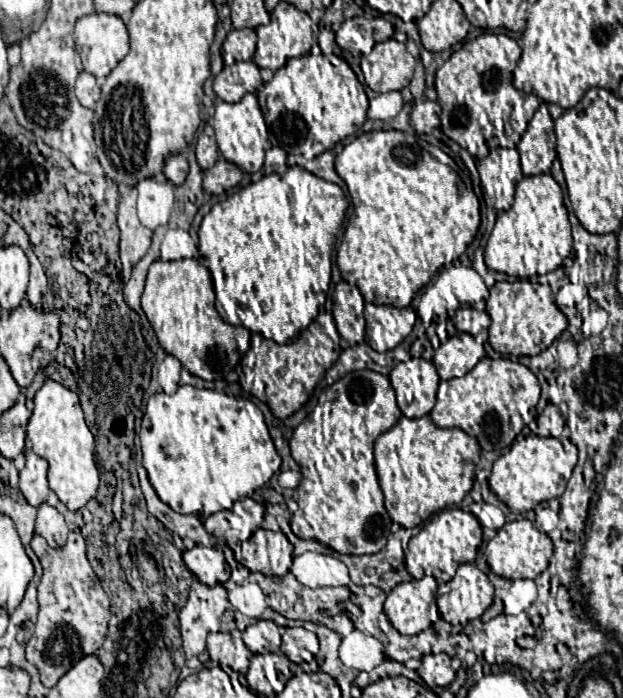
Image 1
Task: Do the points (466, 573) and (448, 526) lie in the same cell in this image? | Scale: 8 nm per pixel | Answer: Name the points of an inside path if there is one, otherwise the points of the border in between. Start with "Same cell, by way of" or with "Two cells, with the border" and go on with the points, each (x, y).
Two cells, with the border (439, 586), (445, 584), (445, 582), (449, 582), (449, 580), (451, 580), (451, 578), (455, 576), (457, 568), (461, 564), (475, 563)

